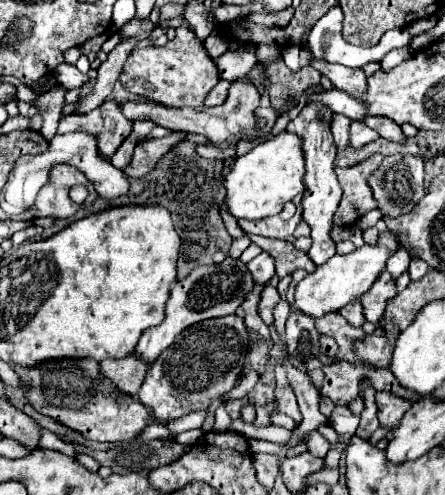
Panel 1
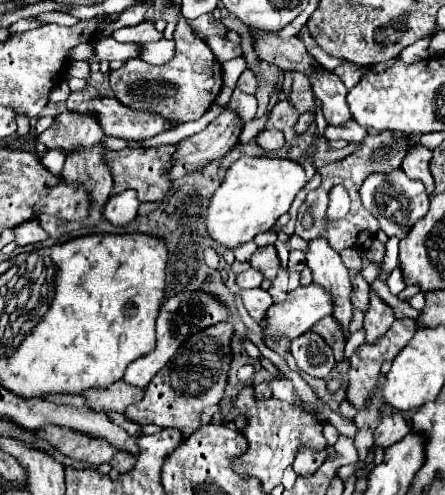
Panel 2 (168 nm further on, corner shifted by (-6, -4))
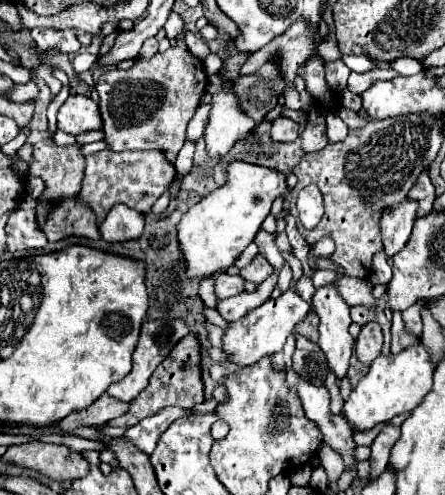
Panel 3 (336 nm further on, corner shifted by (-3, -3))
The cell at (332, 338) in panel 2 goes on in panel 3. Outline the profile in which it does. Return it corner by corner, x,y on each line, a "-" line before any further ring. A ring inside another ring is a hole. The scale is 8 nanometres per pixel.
311,311
311,315
307,315
307,321
305,323
299,323
299,335
303,335
303,337
309,337
311,341
319,341
319,317
317,317
317,313
313,313

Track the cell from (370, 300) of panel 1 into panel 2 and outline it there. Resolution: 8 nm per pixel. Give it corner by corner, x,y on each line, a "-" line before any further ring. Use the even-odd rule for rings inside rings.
370,294
370,308
364,316
364,332
366,332
366,344
378,342
394,322
392,308
388,308
376,294

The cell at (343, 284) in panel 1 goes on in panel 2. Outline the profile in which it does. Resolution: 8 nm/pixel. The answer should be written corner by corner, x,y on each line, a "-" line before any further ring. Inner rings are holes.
300,286
288,294
284,304
272,304
266,312
264,338
274,342
294,340
330,314
332,296
322,286

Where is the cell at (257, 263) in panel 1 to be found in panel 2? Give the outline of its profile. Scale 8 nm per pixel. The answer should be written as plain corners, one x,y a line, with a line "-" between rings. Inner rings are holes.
248,268
248,270
242,272
242,274
236,274
236,284
238,284
240,288
258,288
262,280
264,280
262,274
260,274
258,270
254,270
254,268

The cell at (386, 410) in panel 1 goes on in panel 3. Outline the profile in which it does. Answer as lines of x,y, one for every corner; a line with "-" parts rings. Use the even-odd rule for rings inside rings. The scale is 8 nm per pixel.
385,425
381,429
381,433
375,437
375,441
371,443
371,457
369,457
369,461
371,461
371,475
369,475
369,479
375,479
387,467
389,453
391,453
395,441
399,439
399,435
401,435
399,427

